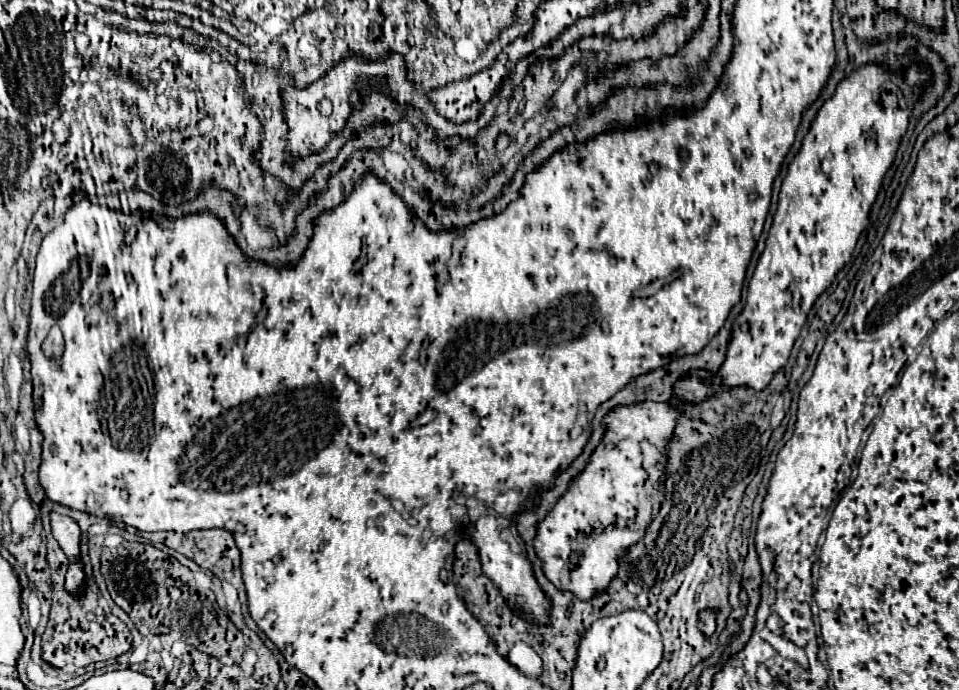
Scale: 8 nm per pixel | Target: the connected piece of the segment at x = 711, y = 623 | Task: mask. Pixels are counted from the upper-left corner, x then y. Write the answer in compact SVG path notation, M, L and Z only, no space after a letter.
M711 610L701 612L701 632L711 636L715 632L715 614Z

